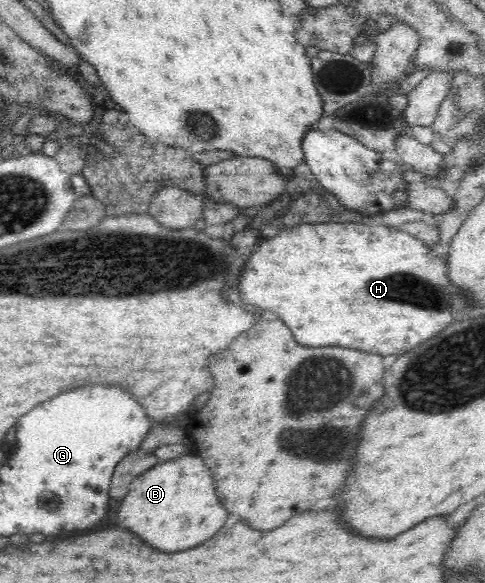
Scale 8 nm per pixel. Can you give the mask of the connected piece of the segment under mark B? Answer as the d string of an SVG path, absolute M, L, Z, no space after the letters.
M196 453L160 461L132 479L130 494L121 500L118 522L160 552L194 548L212 538L226 522L228 510L216 493L216 480Z

